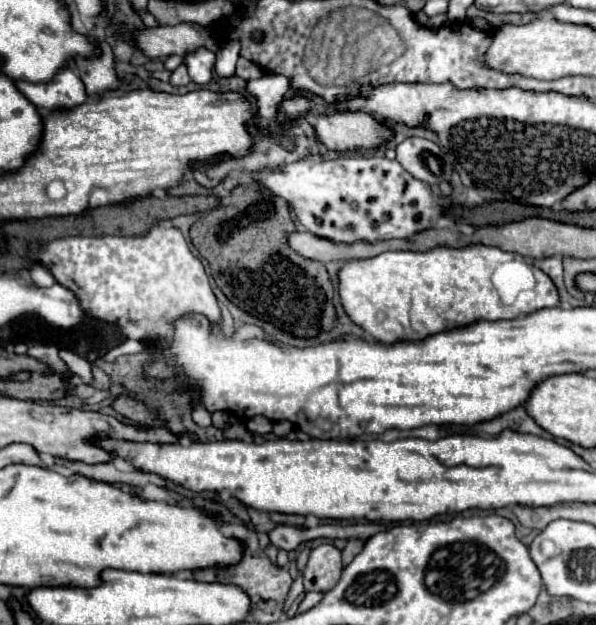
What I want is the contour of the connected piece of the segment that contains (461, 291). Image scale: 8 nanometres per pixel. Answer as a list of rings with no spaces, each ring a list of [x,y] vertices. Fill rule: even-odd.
[[[472,243],[466,247],[434,247],[424,253],[418,251],[384,251],[382,255],[376,255],[372,259],[350,259],[346,261],[338,271],[338,295],[340,303],[350,317],[352,323],[362,327],[372,339],[382,343],[394,343],[394,341],[412,341],[412,339],[424,339],[428,335],[434,335],[438,331],[446,331],[450,327],[460,327],[466,323],[474,323],[478,319],[514,319],[518,315],[528,315],[530,311],[538,311],[542,307],[558,307],[558,291],[552,283],[552,279],[542,273],[540,269],[532,267],[536,285],[532,291],[524,291],[512,305],[504,305],[498,291],[492,285],[492,273],[498,265],[504,261],[522,261],[524,257],[516,253],[502,251],[498,247]]]

